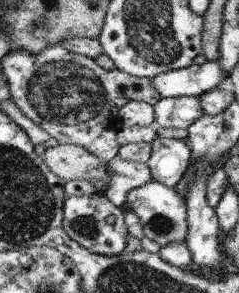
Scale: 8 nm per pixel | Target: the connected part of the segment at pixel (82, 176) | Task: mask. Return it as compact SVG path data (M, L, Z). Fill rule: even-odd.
M58 144L44 149L41 157L51 173L64 183L73 180L89 181L89 183L105 182L98 193L103 193L108 187L105 163L83 147L74 144Z

